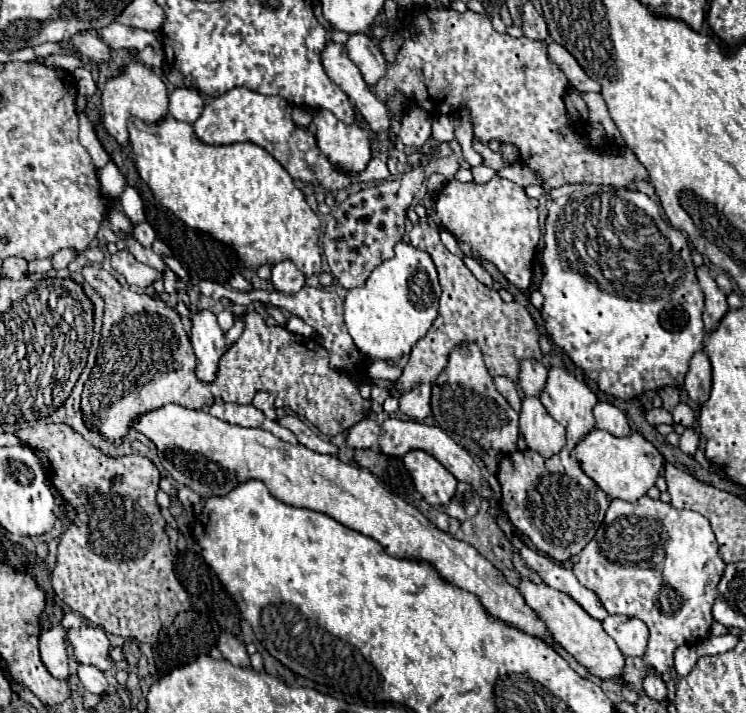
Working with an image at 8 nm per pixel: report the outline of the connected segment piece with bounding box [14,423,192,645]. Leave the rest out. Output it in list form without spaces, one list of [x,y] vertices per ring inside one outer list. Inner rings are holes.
[[[68,423],[26,425],[16,429],[14,435],[36,453],[46,469],[46,477],[50,479],[50,483],[76,511],[76,521],[84,523],[70,523],[60,537],[56,555],[58,561],[52,571],[52,587],[56,595],[72,611],[82,613],[92,625],[102,627],[106,633],[154,645],[158,641],[160,630],[170,626],[180,611],[188,611],[192,607],[190,595],[174,575],[174,555],[170,551],[168,535],[164,533],[164,519],[156,503],[160,471],[150,459],[142,455],[104,455]],[[114,477],[120,477],[120,481],[116,483]]]

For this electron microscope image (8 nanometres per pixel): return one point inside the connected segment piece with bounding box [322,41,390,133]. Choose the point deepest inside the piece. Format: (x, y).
(339, 67)

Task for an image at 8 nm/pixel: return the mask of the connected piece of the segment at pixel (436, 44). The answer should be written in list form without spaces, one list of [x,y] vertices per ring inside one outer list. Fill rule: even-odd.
[[[420,9],[402,23],[400,27],[404,35],[404,45],[398,51],[396,63],[386,63],[388,73],[374,87],[374,93],[380,99],[386,99],[394,91],[402,91],[408,95],[410,103],[424,107],[430,115],[448,115],[460,105],[468,107],[474,121],[474,135],[488,143],[490,139],[498,139],[500,143],[512,143],[520,151],[522,163],[540,173],[544,181],[544,189],[550,191],[554,187],[566,183],[596,183],[596,185],[612,185],[612,187],[630,187],[634,179],[648,179],[646,169],[634,157],[630,149],[624,153],[610,153],[610,149],[596,149],[590,145],[588,137],[576,133],[570,125],[562,95],[568,87],[568,79],[564,71],[548,57],[548,45],[544,41],[534,41],[528,37],[514,39],[508,33],[498,33],[490,19],[466,11],[458,13],[454,9]],[[410,25],[416,27],[418,39],[410,39]]]

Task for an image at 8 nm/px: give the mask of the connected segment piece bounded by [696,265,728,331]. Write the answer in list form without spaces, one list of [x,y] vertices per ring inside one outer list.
[[[700,265],[696,267],[696,277],[698,277],[698,283],[700,283],[700,289],[706,297],[706,303],[704,303],[704,313],[702,313],[702,319],[704,319],[704,325],[706,329],[714,329],[716,323],[722,319],[722,315],[728,311],[728,305],[726,305],[726,295],[718,289],[716,281],[714,281],[714,275],[710,271],[708,265]]]

